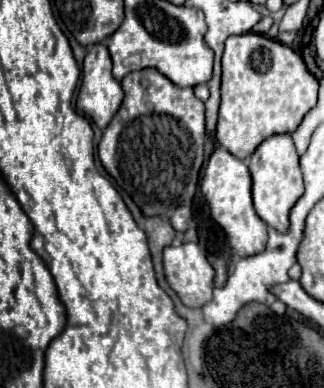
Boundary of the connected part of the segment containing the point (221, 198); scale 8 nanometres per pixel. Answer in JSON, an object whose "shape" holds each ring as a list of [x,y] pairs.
{"shape":[[[216,149],[206,165],[204,179],[200,191],[210,207],[212,219],[224,229],[228,247],[232,249],[234,257],[252,257],[266,249],[268,241],[268,225],[260,221],[252,205],[252,177],[248,173],[248,165],[236,159],[226,149]]]}

